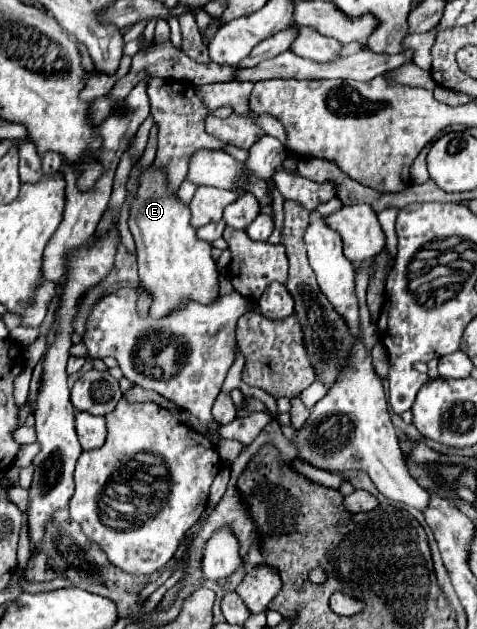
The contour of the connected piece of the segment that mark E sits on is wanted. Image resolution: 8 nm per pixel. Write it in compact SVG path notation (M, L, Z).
M149 165L139 175L139 187L129 211L129 231L137 245L139 279L153 295L151 317L163 317L189 301L213 303L217 299L217 271L211 259L211 245L197 237L189 225L191 211L175 193L167 191L167 175L159 167Z

